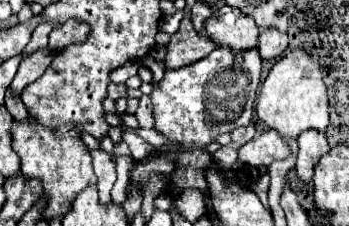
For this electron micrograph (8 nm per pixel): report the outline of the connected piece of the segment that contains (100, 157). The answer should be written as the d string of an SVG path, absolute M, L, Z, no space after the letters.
M90 149L92 155L92 165L94 165L94 173L98 177L98 193L100 193L100 203L108 203L110 201L110 191L112 185L116 181L116 165L112 161L112 155L106 153L104 149Z

